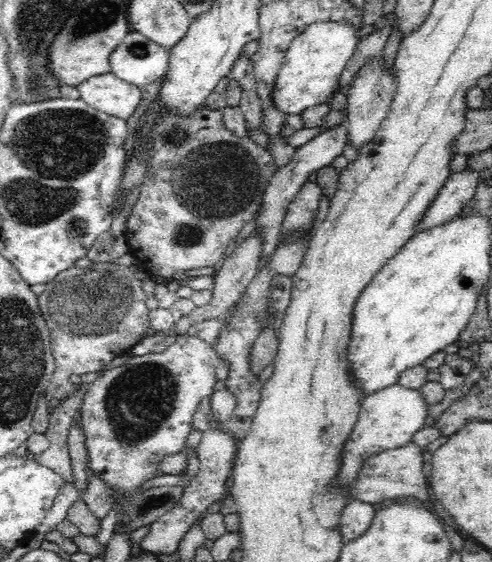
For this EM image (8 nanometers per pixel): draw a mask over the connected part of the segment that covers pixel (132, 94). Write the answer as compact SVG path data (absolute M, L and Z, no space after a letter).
M110 71L97 74L76 85L80 98L103 113L127 120L141 101L141 89L121 80Z

